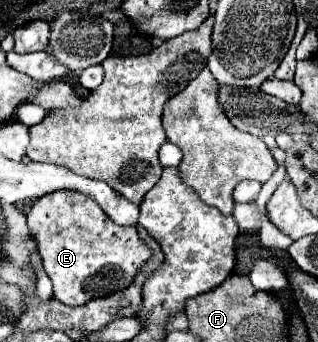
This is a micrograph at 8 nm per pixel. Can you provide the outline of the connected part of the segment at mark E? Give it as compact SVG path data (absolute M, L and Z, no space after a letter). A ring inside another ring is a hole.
M58 190L38 198L26 218L28 218L30 232L34 234L34 240L38 244L38 252L44 260L44 270L54 284L54 298L78 300L78 306L90 300L92 290L106 290L106 294L112 294L126 288L136 276L138 268L152 254L148 246L138 238L138 232L134 226L114 224L106 216L106 212L102 212L98 202L94 202L92 196L80 194L76 190Z

